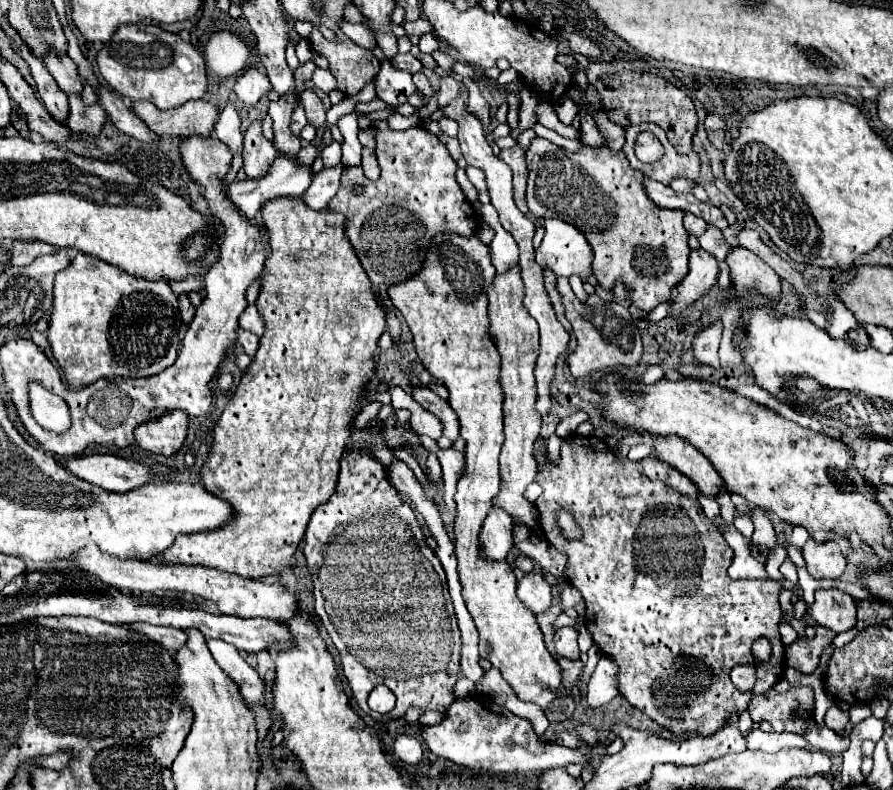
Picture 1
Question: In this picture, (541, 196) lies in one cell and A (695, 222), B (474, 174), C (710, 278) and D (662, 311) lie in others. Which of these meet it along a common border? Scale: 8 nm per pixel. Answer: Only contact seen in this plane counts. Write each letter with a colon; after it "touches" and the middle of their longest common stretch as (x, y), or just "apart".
A: touches (683, 224)
B: apart
C: touches (685, 274)
D: touches (660, 303)

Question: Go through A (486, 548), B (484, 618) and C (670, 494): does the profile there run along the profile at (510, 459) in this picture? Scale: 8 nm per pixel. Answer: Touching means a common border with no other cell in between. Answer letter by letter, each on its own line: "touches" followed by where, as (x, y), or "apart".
A: touches (507, 513)
B: touches (499, 387)
C: touches (538, 514)

